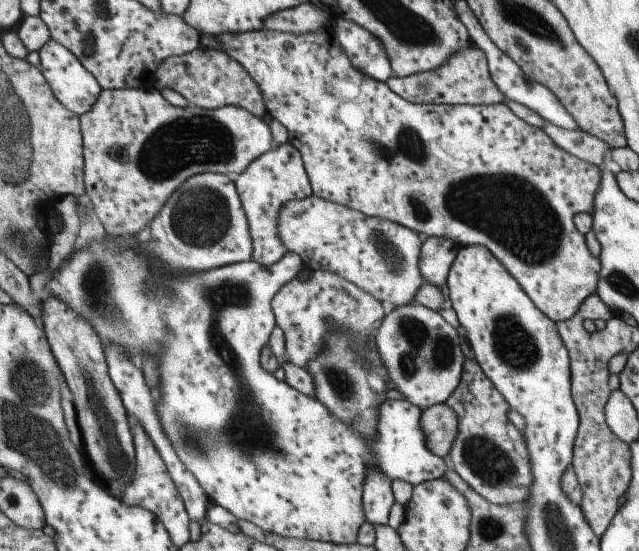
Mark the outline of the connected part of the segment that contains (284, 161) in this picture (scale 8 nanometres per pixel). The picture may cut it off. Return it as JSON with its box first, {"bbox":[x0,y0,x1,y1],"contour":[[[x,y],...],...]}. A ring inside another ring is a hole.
{"bbox":[234,142,314,267],"contour":[[[287,142],[275,146],[259,159],[252,161],[241,175],[234,178],[245,211],[248,212],[253,238],[253,259],[267,267],[275,265],[288,254],[280,229],[281,211],[284,210],[285,203],[291,203],[295,199],[307,199],[314,194],[304,156],[296,145]]]}

